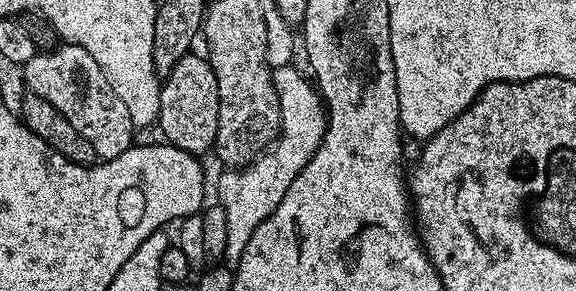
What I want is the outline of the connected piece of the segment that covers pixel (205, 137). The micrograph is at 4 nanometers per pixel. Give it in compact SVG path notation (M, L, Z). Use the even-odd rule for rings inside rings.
M189 52L163 78L159 95L159 115L156 124L168 144L194 155L202 155L214 148L219 131L219 83L215 71L204 56Z

